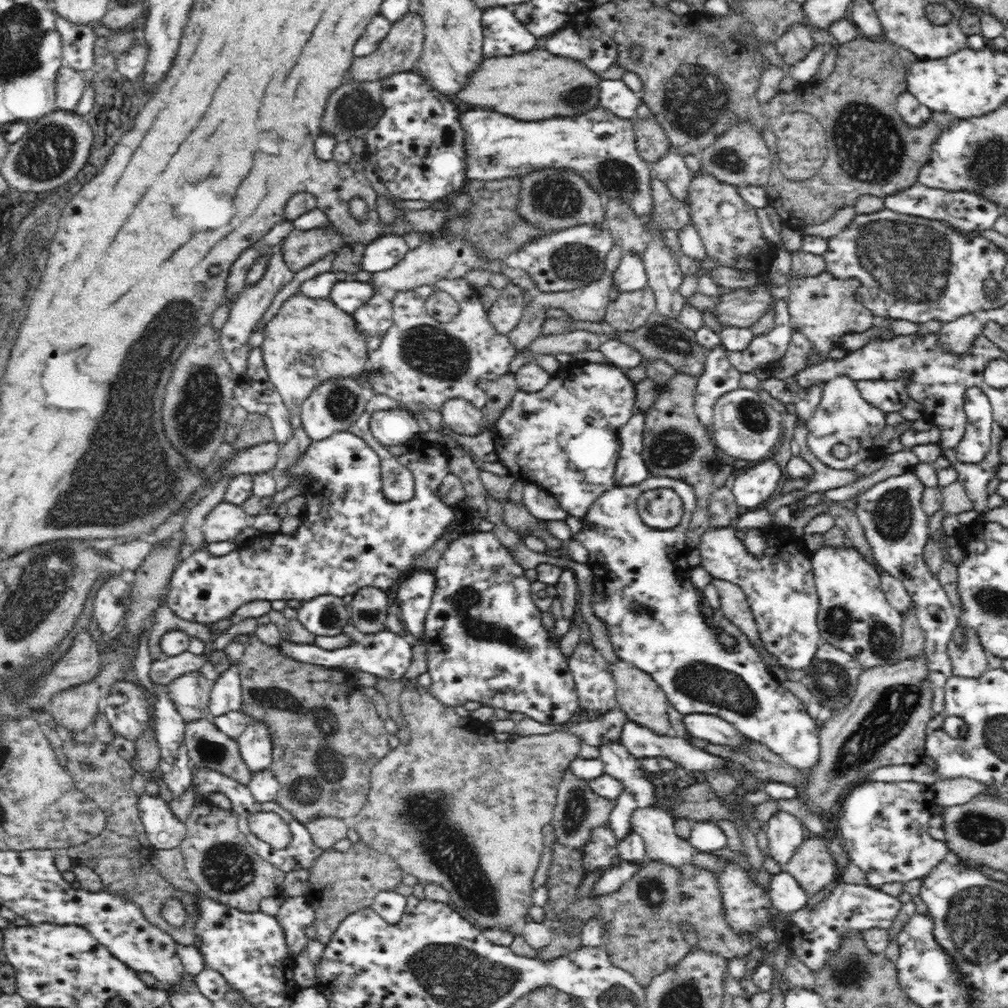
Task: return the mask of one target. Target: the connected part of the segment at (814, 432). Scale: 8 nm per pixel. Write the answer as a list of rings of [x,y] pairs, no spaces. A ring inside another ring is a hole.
[[[836,375],[823,383],[820,404],[806,422],[806,427],[808,427],[806,445],[816,458],[830,468],[852,470],[866,458],[885,458],[887,456],[874,444],[874,434],[878,434],[880,428],[884,428],[884,426],[886,426],[884,413],[860,396],[855,380],[848,375]],[[834,446],[849,446],[849,454],[843,459],[836,458],[832,453]]]

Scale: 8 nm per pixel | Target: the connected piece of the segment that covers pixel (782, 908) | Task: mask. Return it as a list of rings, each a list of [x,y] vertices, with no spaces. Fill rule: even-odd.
[[[784,870],[771,875],[768,890],[770,890],[772,906],[779,911],[779,914],[796,912],[808,900],[807,894],[796,883],[796,879]]]

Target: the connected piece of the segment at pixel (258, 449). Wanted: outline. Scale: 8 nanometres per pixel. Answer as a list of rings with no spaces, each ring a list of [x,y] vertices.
[[[274,440],[238,452],[228,464],[222,474],[270,474],[279,457],[280,444]]]

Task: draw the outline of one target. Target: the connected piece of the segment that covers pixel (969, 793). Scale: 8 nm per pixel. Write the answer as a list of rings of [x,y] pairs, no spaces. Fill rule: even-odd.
[[[966,777],[939,779],[929,786],[936,804],[943,807],[962,805],[977,794],[986,792],[986,784]]]

